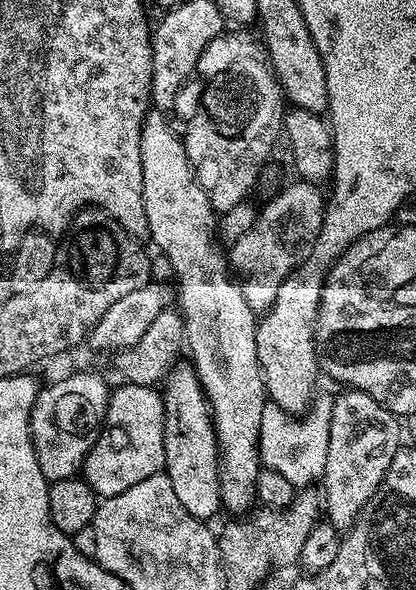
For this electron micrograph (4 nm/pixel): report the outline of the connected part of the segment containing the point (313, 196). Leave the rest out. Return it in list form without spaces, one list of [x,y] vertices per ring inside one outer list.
[[[301,179],[295,183],[286,185],[265,208],[261,207],[254,226],[230,248],[230,264],[240,279],[242,294],[246,294],[246,302],[250,302],[252,311],[257,314],[268,309],[274,298],[278,298],[278,286],[299,269],[296,268],[299,264],[301,267],[307,261],[318,230],[322,230],[325,193],[323,196],[315,183]]]

